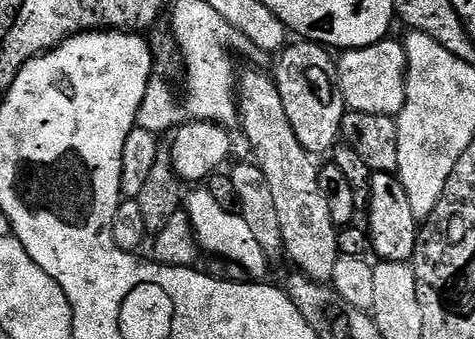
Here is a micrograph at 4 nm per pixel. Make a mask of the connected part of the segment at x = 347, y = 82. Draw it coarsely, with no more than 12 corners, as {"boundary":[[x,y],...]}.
{"boundary":[[393,37],[337,59],[346,108],[401,114],[404,46]]}

